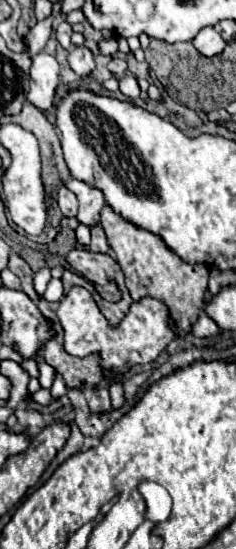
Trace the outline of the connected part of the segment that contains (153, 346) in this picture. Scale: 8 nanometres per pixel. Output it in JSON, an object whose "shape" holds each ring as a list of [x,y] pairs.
{"shape":[[[75,286],[69,290],[65,300],[61,300],[59,310],[57,310],[59,322],[63,324],[63,336],[65,336],[65,350],[71,356],[85,358],[89,354],[99,354],[101,356],[101,368],[111,372],[111,384],[109,393],[112,408],[119,408],[126,402],[123,398],[123,376],[137,364],[147,364],[153,362],[175,338],[179,338],[173,322],[169,308],[155,298],[143,298],[139,302],[131,304],[131,310],[125,314],[125,318],[119,322],[119,326],[111,326],[107,318],[101,314],[97,308],[93,296],[81,288]]]}

